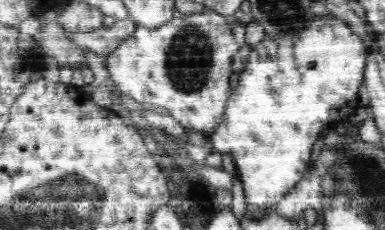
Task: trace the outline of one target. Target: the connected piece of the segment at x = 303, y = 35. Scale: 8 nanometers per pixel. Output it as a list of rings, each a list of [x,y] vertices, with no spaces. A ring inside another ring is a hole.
[[[312,19],[306,26],[299,28],[297,32],[283,32],[283,35],[272,37],[265,35],[263,41],[259,45],[253,47],[247,63],[239,76],[239,85],[230,92],[229,101],[225,105],[225,111],[222,112],[221,123],[213,130],[213,135],[209,138],[212,141],[215,151],[221,154],[229,153],[233,157],[235,163],[236,176],[243,184],[243,192],[245,192],[245,203],[247,211],[251,209],[270,209],[274,204],[279,203],[281,198],[290,193],[301,181],[302,176],[306,173],[309,159],[311,159],[312,147],[319,139],[321,131],[326,125],[338,125],[339,121],[345,122],[356,113],[359,109],[359,87],[363,83],[363,71],[365,71],[365,47],[361,37],[355,35],[351,28],[345,23],[337,21],[337,19]]]

